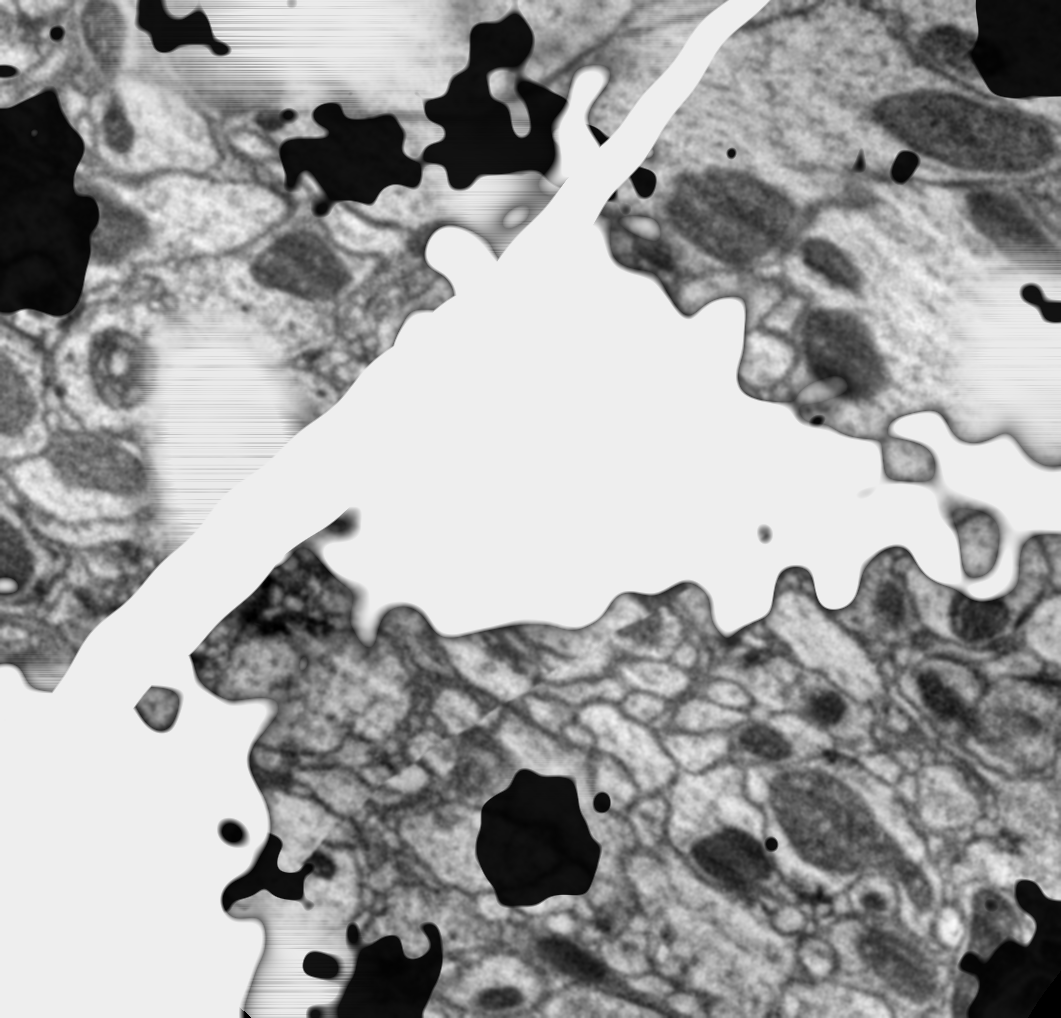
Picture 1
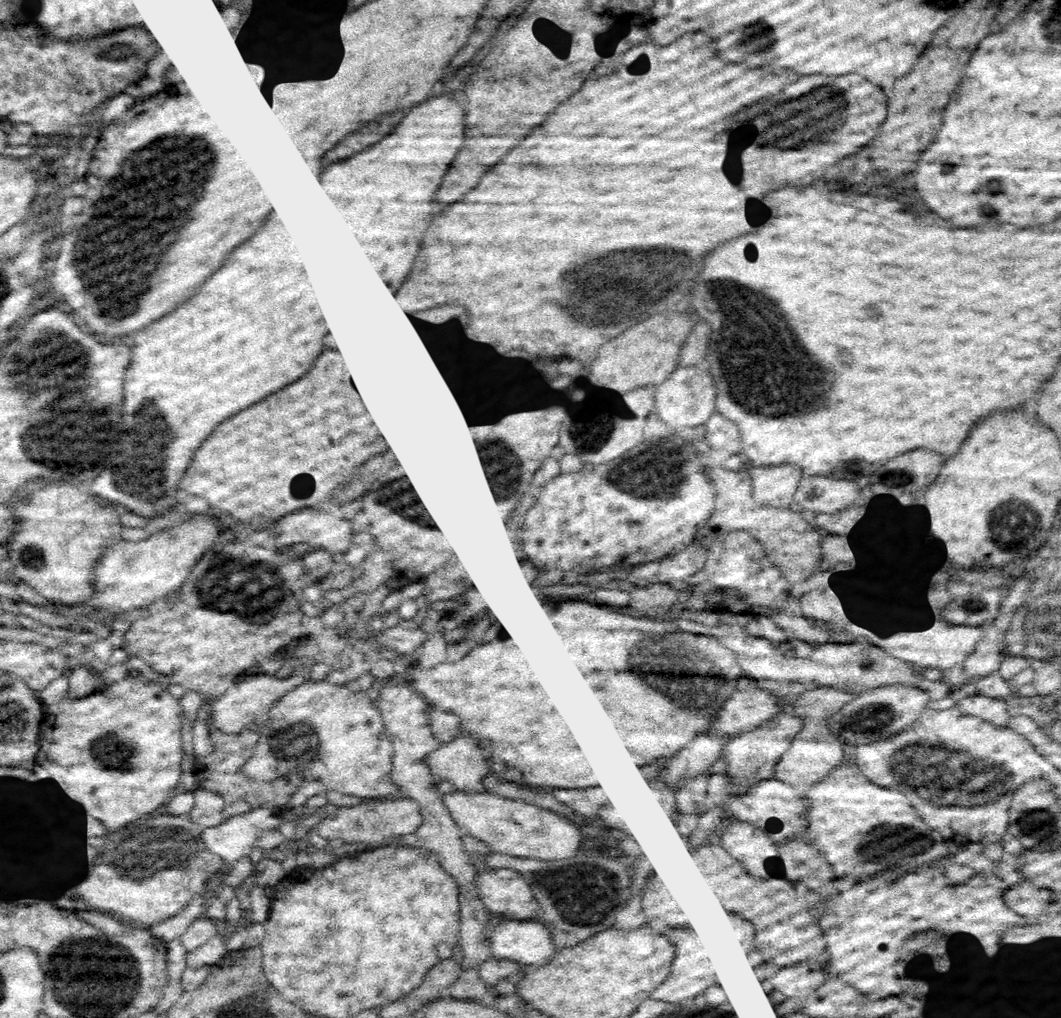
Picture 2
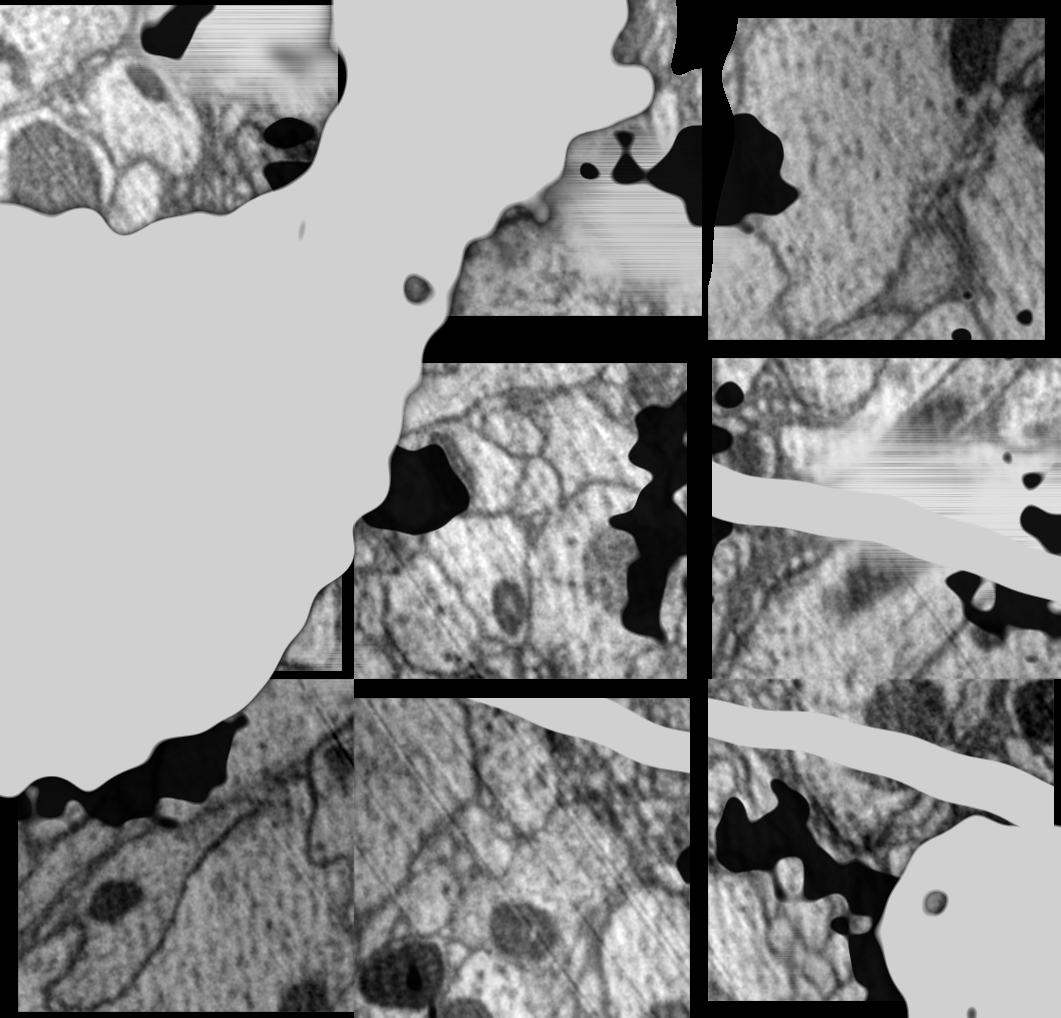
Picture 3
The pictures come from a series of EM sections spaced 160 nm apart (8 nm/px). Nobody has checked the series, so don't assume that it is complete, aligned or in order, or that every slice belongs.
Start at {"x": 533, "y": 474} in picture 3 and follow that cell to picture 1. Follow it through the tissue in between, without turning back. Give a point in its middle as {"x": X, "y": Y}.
{"x": 648, "y": 815}

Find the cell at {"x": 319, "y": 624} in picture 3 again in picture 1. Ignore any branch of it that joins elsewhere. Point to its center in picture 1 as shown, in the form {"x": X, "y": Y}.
{"x": 817, "y": 643}

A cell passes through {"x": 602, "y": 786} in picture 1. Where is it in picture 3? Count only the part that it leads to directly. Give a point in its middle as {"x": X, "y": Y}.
{"x": 513, "y": 428}

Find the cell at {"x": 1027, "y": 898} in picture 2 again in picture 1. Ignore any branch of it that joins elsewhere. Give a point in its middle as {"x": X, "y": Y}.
{"x": 814, "y": 954}

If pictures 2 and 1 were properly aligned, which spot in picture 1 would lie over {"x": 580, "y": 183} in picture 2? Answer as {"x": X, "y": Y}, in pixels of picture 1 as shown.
{"x": 766, "y": 104}

